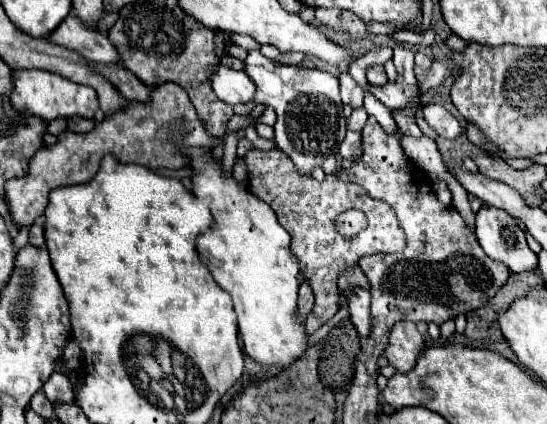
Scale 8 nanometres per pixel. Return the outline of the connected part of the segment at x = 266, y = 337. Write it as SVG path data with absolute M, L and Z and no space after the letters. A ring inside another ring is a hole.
M182 148L192 167L192 191L206 199L212 213L212 229L198 235L196 251L216 283L230 293L238 315L238 329L244 351L262 367L284 365L306 355L308 333L296 317L298 261L290 251L290 235L278 223L268 203L248 191L232 175L226 175L222 161L212 157L212 149Z

